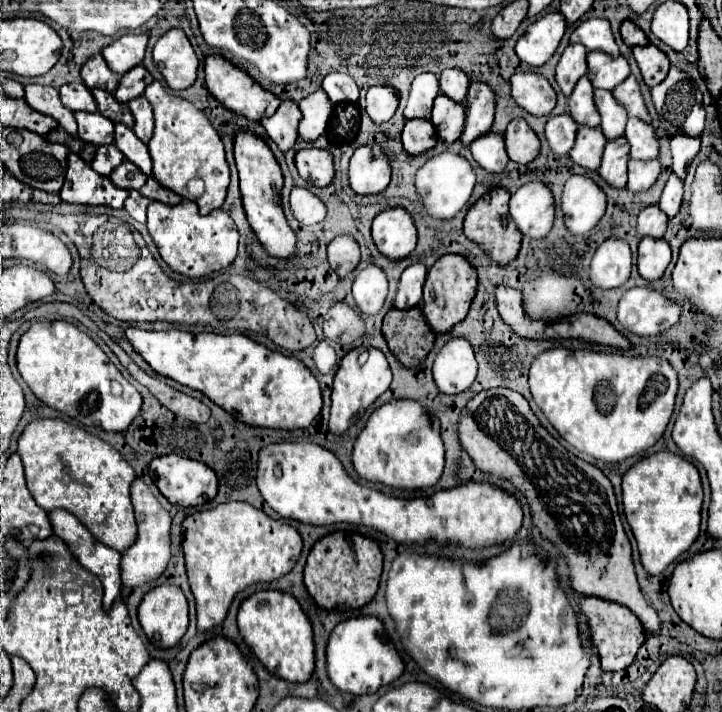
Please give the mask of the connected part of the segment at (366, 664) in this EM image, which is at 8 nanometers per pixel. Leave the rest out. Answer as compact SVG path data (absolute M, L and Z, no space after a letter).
M356 616L340 622L328 640L326 646L326 660L328 660L328 676L338 690L350 694L372 694L380 686L386 686L400 678L404 672L404 662L384 636L378 636L384 624L376 616Z

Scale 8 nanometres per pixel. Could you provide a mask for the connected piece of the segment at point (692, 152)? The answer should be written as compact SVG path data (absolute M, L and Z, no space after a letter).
M676 132L676 134L672 136L670 148L672 148L672 158L674 158L672 172L674 172L676 176L680 176L680 178L686 178L688 166L690 166L690 162L694 160L694 156L696 156L698 150L700 150L700 138L692 138L692 136L688 136L688 134Z

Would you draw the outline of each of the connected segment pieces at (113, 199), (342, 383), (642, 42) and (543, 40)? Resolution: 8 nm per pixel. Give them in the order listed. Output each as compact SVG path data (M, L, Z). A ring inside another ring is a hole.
M70 154L60 198L72 204L104 204L110 208L122 208L128 192L114 186L108 176L96 174L78 154Z
M354 348L350 350L342 360L340 360L340 366L336 370L336 376L334 376L334 386L332 386L332 408L330 408L330 432L336 432L336 434L342 434L346 432L364 412L366 408L384 392L388 390L392 382L392 372L390 372L390 366L388 366L388 360L386 356L376 350L376 348ZM368 350L370 358L366 364L360 364L358 362L358 356Z
M624 20L620 32L622 32L622 38L628 46L646 46L648 44L646 34L632 20Z
M548 12L538 18L520 36L516 44L516 54L522 62L530 66L546 64L556 52L562 36L566 32L566 18L560 12Z

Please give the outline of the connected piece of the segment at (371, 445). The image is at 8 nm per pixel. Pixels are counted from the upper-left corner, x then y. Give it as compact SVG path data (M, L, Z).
M416 400L386 402L370 414L364 430L358 434L358 438L354 442L352 462L354 462L354 468L360 474L360 478L364 478L368 482L382 482L388 486L408 488L408 490L434 486L440 480L442 470L444 470L444 444L440 438L440 420L430 418L430 414L424 410L424 406L420 406L420 402L416 402Z

